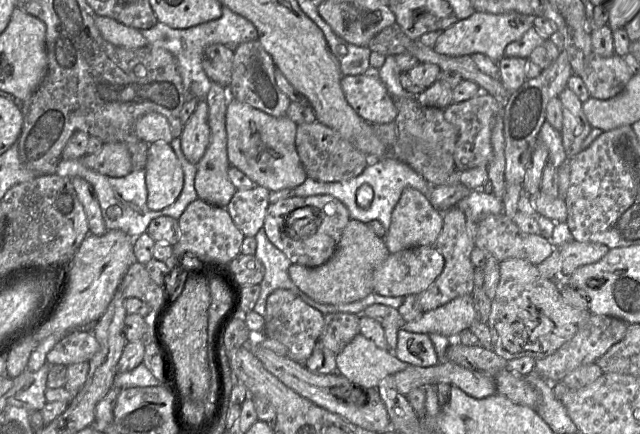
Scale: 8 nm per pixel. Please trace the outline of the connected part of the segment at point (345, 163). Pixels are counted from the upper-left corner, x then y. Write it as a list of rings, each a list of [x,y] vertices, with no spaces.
[[[319,121],[298,125],[295,144],[308,177],[319,182],[340,182],[354,178],[371,162],[368,156]]]

